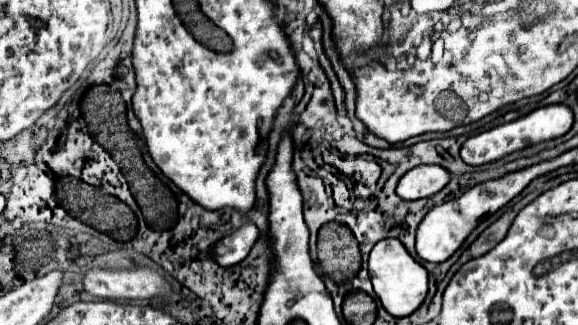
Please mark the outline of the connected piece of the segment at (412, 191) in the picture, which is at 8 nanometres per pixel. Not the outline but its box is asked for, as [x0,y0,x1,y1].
[397,166,449,200]

